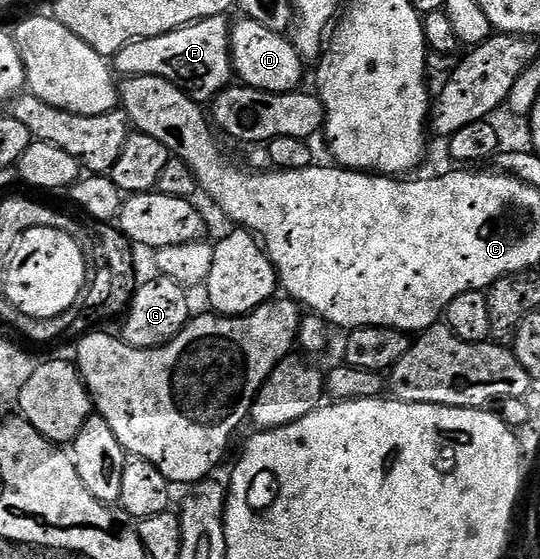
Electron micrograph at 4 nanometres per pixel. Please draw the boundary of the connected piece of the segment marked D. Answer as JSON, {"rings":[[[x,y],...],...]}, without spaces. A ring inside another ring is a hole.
{"rings":[[[245,17],[239,18],[239,23],[235,22],[230,29],[230,62],[232,64],[232,71],[235,76],[238,75],[243,84],[248,87],[255,87],[256,89],[264,89],[265,91],[293,91],[295,88],[299,86],[298,83],[302,79],[302,66],[304,66],[304,60],[302,58],[302,54],[294,48],[293,42],[283,32],[281,31],[273,31],[272,29],[268,29],[264,24],[260,21],[252,21],[251,19],[247,19]]]}

